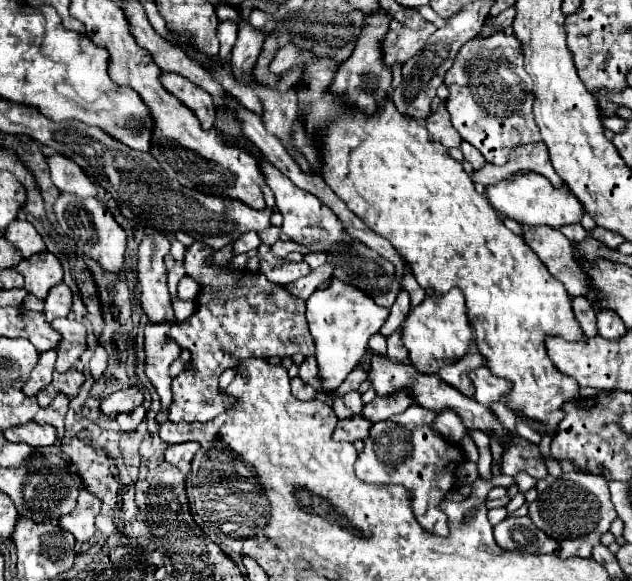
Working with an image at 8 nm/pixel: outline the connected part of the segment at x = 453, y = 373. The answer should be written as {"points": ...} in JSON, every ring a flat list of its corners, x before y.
{"points":[[471,353,471,355,465,355,461,361,449,367,443,367,439,371,439,377,449,385,453,385,455,389,459,389,463,395,473,397,473,383,469,381,469,373,473,369,479,369,481,365,485,365,485,357,479,357,479,353]]}

